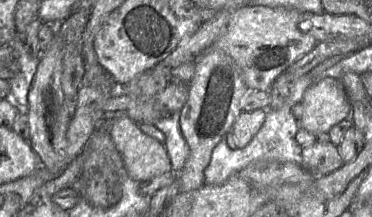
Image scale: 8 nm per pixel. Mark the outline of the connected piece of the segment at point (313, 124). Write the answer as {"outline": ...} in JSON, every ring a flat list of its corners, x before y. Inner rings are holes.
{"outline":[[326,77,315,81,308,87,301,100,303,113,298,121,299,129,302,128,313,134,327,132,339,122,350,118,352,107,344,86,339,79]]}

